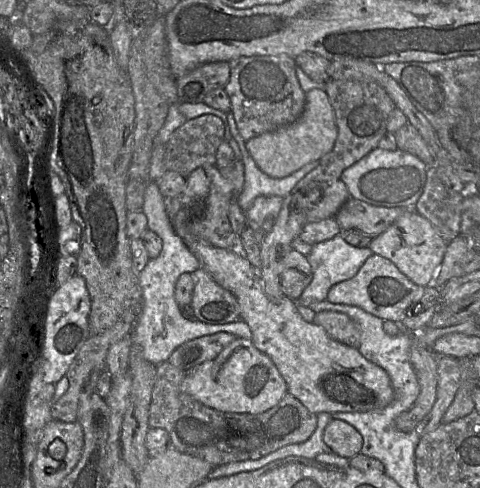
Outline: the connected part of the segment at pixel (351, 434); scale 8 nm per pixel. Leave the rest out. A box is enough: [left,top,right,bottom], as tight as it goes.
[323,419,362,459]

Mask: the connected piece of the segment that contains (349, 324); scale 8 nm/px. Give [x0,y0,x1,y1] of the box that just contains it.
[314,310,360,348]

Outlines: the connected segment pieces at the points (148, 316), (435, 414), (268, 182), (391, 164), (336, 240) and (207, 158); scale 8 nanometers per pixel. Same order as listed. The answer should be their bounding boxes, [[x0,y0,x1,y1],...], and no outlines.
[[131,181,252,365],[414,356,461,437],[227,112,317,212],[340,147,428,209],[299,235,373,301],[165,114,225,178]]

